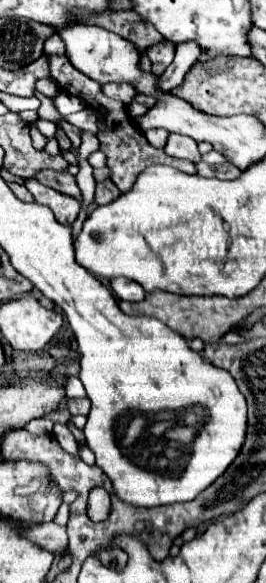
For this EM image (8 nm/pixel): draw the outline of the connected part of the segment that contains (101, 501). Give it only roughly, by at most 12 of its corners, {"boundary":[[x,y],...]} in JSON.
{"boundary":[[96,487],[88,507],[92,521],[104,521],[110,513],[110,495]]}

